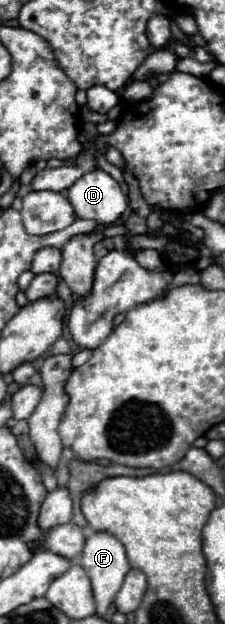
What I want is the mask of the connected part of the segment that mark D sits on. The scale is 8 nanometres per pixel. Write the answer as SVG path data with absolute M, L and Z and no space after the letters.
M99 168L83 174L67 190L67 198L79 218L97 220L103 226L117 222L127 208L127 196L119 182Z

